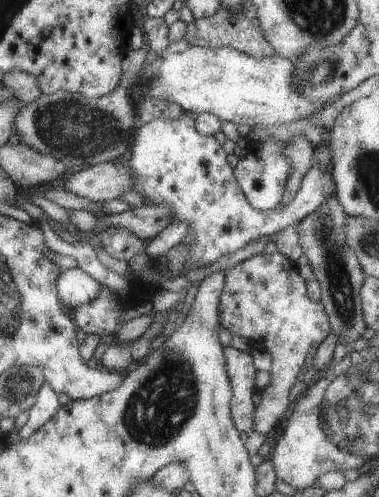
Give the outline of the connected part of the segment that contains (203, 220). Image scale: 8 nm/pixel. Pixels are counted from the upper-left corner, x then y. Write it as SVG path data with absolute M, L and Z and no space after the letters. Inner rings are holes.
M183 111L177 119L159 117L149 123L140 123L125 165L131 169L131 173L135 173L134 191L143 195L146 205L171 205L174 210L171 224L179 221L187 223L187 231L180 245L191 245L190 257L179 276L185 275L191 265L193 269L205 267L211 261L245 247L253 239L267 238L299 222L314 212L323 199L334 195L335 190L331 169L327 165L319 167L317 161L312 160L297 193L287 205L270 211L255 210L238 187L234 171L226 163L222 145L213 135L202 135L193 129L191 115Z

